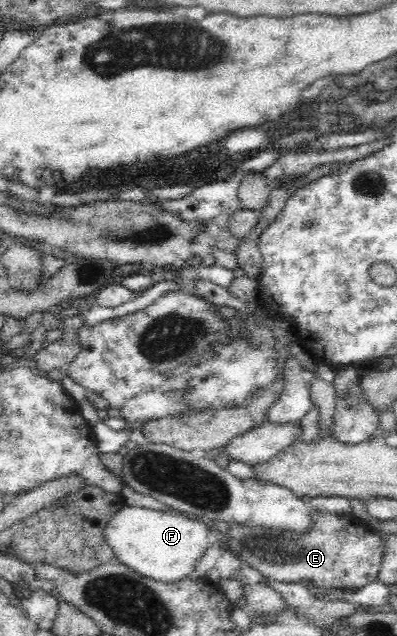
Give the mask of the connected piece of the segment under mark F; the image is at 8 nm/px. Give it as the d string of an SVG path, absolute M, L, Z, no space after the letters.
M125 505L106 523L105 541L113 549L116 561L129 567L130 571L161 583L179 583L193 573L198 559L213 544L206 524L172 510Z

